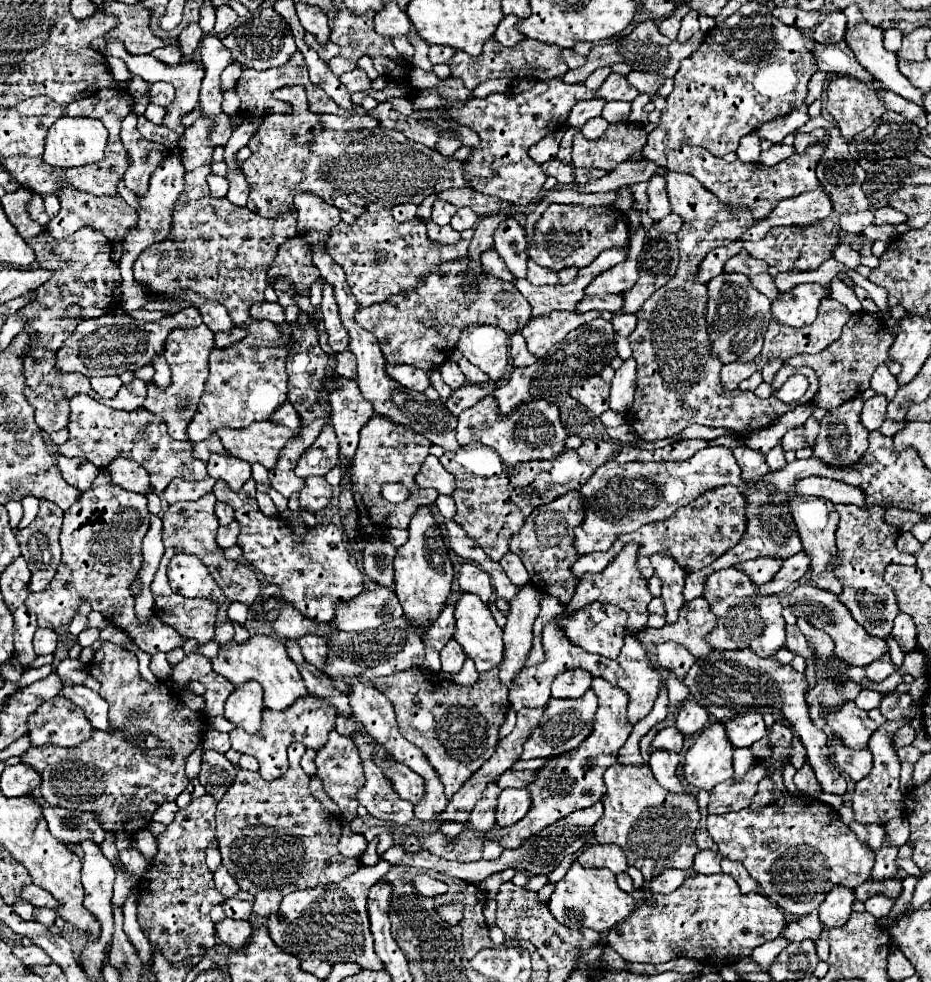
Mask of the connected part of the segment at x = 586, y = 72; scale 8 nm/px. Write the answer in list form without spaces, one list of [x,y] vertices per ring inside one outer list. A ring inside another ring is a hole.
[[[643,21],[639,23],[633,33],[629,33],[627,37],[621,37],[621,39],[615,39],[611,43],[605,43],[605,45],[595,45],[587,57],[587,63],[579,69],[573,69],[573,71],[567,71],[563,81],[565,83],[585,83],[585,79],[595,71],[595,69],[601,69],[601,67],[611,67],[613,63],[627,63],[631,69],[635,71],[649,71],[649,73],[655,73],[655,75],[661,75],[661,77],[675,77],[675,73],[679,71],[679,65],[685,57],[689,57],[705,39],[705,33],[703,31],[697,31],[697,35],[693,35],[689,41],[685,41],[683,45],[679,41],[669,41],[665,35],[661,35],[659,27],[655,25],[655,21]]]

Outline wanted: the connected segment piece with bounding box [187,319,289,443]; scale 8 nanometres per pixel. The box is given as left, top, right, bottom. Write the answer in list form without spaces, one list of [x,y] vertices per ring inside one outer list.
[[[253,319],[241,341],[211,351],[205,393],[187,429],[191,443],[203,441],[219,427],[241,429],[255,421],[267,421],[271,413],[287,401],[287,343],[289,339],[281,333],[279,325]]]

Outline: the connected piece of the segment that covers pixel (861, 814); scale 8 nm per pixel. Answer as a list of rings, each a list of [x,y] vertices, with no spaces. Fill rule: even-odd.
[[[905,719],[899,721],[887,721],[887,725],[883,729],[877,729],[869,741],[869,751],[873,753],[873,771],[855,785],[853,791],[853,813],[855,813],[855,821],[859,823],[877,823],[877,825],[885,825],[889,819],[893,817],[901,817],[905,810],[905,795],[899,789],[899,757],[897,751],[893,749],[891,741],[893,741],[893,733],[905,725]]]

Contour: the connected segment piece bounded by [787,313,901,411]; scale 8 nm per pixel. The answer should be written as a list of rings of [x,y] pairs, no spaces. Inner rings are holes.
[[[855,313],[845,323],[843,335],[839,337],[839,341],[835,341],[833,345],[829,345],[825,351],[821,351],[817,355],[795,355],[787,363],[791,367],[811,367],[817,373],[819,391],[817,391],[813,403],[817,407],[823,407],[829,411],[829,409],[839,407],[843,401],[849,401],[851,397],[861,395],[869,387],[871,373],[879,365],[885,363],[885,365],[891,365],[891,369],[895,365],[897,367],[895,371],[901,369],[901,365],[897,365],[889,357],[891,345],[893,345],[893,337],[885,331],[885,327],[877,319],[873,319],[869,313]]]

